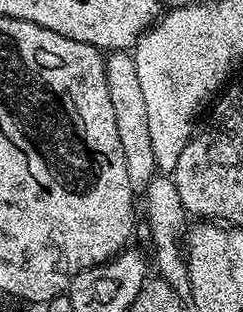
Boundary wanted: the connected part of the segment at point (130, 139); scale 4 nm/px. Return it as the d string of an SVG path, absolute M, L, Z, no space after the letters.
M112 50L105 55L108 96L112 100L112 112L116 115L116 129L124 151L124 164L128 164L128 184L136 192L145 191L155 178L158 165L156 152L152 150L152 139L148 133L148 107L140 76L136 72L136 60L130 50Z

